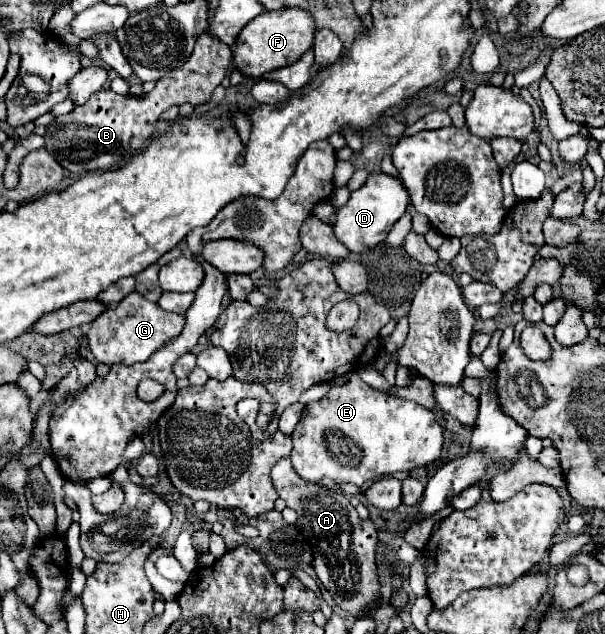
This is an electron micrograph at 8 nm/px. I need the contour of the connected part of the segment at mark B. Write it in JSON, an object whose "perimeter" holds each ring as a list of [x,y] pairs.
{"perimeter":[[[201,33],[193,55],[181,69],[167,73],[157,81],[155,89],[145,97],[133,95],[117,95],[109,87],[103,87],[91,99],[75,107],[71,113],[55,117],[47,125],[45,133],[45,149],[73,175],[83,175],[99,169],[111,169],[117,163],[123,163],[133,153],[143,149],[143,145],[151,139],[155,131],[155,123],[163,111],[173,105],[203,105],[211,99],[213,89],[225,79],[227,69],[231,65],[231,49],[219,39],[211,39],[211,35]]]}

